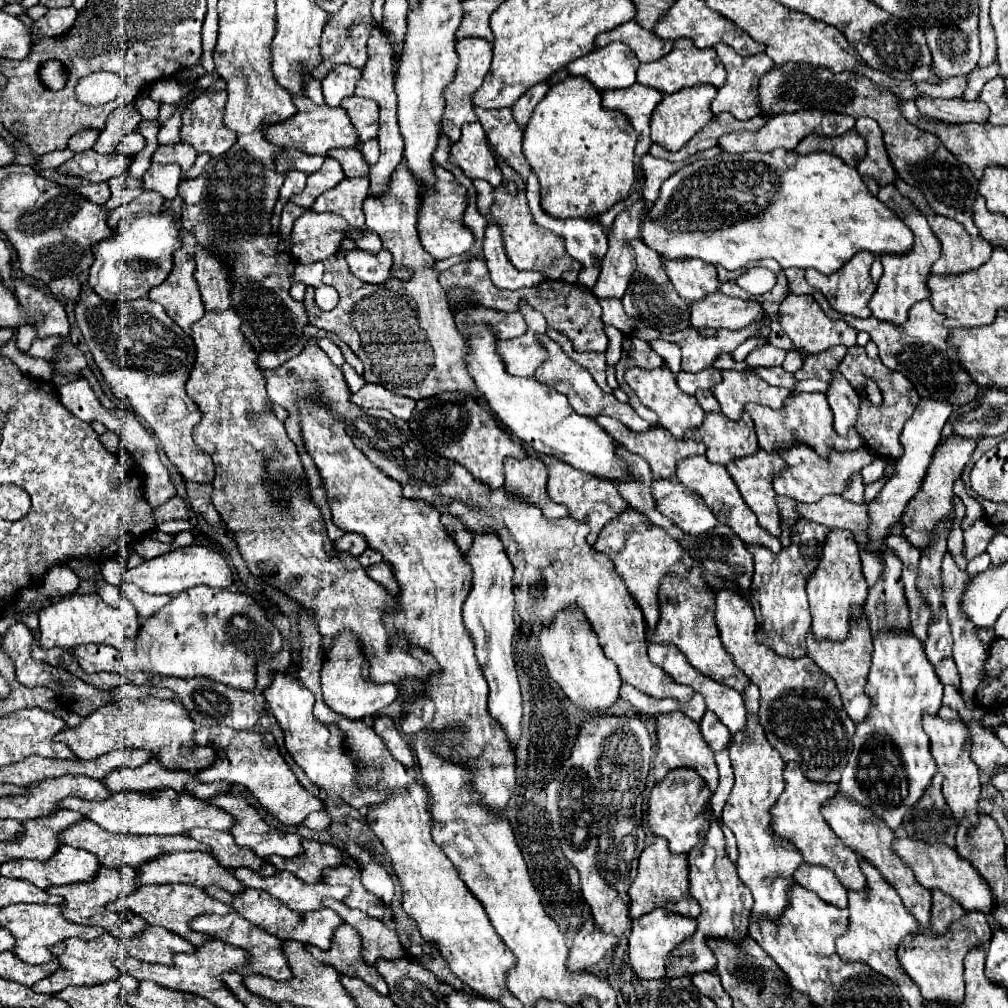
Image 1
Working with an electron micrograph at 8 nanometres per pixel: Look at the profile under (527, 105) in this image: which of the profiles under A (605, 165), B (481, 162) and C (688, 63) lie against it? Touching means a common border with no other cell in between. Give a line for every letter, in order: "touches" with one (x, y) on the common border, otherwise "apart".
A: touches (535, 107)
B: apart
C: apart

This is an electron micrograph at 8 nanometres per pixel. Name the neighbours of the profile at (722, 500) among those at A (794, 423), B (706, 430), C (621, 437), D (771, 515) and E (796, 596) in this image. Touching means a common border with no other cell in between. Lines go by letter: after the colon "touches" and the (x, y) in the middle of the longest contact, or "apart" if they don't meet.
A: apart
B: touches (713, 463)
C: touches (683, 458)
D: touches (748, 505)
E: touches (765, 547)

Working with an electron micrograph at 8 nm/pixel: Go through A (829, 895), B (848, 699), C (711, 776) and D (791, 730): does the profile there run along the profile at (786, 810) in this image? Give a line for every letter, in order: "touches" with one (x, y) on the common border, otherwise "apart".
A: touches (831, 871)
B: apart
C: apart
D: touches (807, 776)

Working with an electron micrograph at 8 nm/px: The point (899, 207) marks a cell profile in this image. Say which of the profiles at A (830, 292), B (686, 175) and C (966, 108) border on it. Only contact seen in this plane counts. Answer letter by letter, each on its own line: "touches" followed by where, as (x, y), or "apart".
A: touches (871, 298)
B: touches (905, 225)
C: apart

